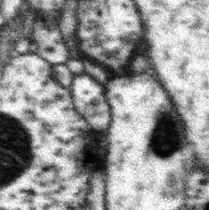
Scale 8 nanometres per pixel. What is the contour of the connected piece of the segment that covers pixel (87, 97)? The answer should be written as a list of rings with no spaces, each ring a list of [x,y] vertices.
[[[83,72],[73,77],[69,88],[78,113],[95,132],[104,134],[111,121],[105,85]]]

